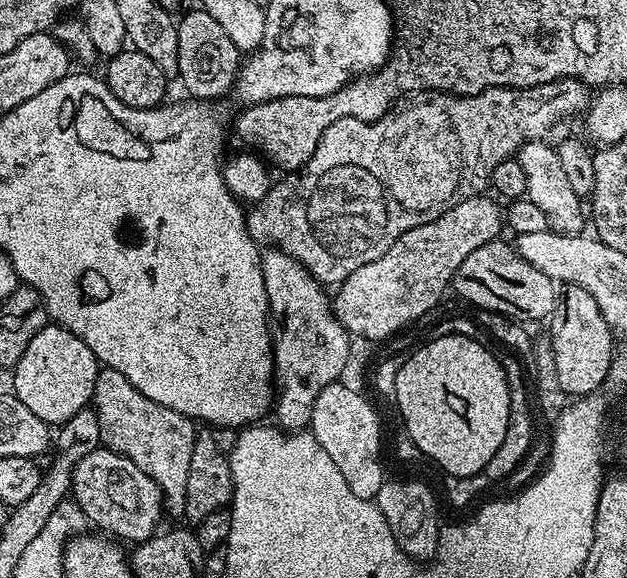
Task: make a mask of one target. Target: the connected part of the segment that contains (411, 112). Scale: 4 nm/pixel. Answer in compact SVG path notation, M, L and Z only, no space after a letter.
M573 78L555 80L552 84L537 84L531 88L489 88L475 96L452 96L448 92L435 92L432 98L426 98L434 100L426 100L423 104L410 104L407 108L402 106L396 110L394 126L390 126L390 130L386 134L386 142L382 146L378 146L376 140L380 138L380 132L382 132L380 128L386 128L386 122L361 120L353 116L352 148L324 148L324 142L319 142L316 146L316 154L312 154L312 158L308 158L305 166L298 169L297 172L283 175L281 177L283 180L279 184L278 181L271 183L266 197L251 207L254 209L249 209L246 212L246 229L249 230L255 244L273 246L282 252L289 252L317 278L319 284L337 286L348 278L348 274L352 274L352 270L360 270L360 266L364 266L368 262L376 262L376 258L380 258L380 254L385 254L388 246L392 246L392 242L396 242L396 238L400 238L400 234L404 234L416 226L424 226L424 222L432 222L432 218L440 218L440 214L444 214L444 210L452 210L452 206L456 206L456 202L464 202L464 198L485 193L491 187L492 170L496 170L496 166L500 166L500 162L511 159L518 149L529 140L543 139L547 135L545 132L549 130L550 123L557 116L570 116L573 112L585 113L592 99L591 93L586 92L589 92L587 85L583 84L581 80Z

